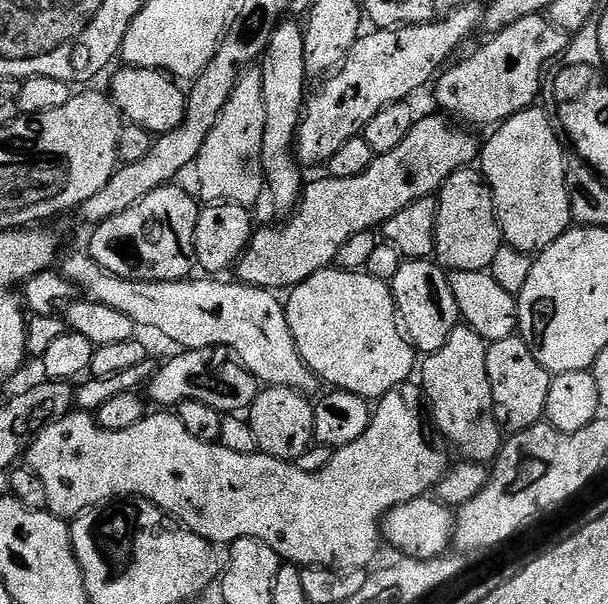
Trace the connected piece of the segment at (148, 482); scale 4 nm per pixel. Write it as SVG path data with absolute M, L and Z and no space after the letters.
M407 382L396 386L387 396L377 401L372 412L372 419L368 430L356 438L348 446L337 449L334 456L319 472L305 472L298 468L297 463L288 460L278 460L274 456L267 456L259 451L252 454L236 454L236 450L228 450L221 442L209 444L200 442L184 430L184 422L170 410L158 410L158 413L147 414L143 420L136 422L136 426L128 426L128 430L104 430L99 426L97 419L91 413L81 410L71 410L66 416L52 419L42 429L43 432L30 444L30 449L24 452L25 463L44 482L44 494L46 495L46 508L54 515L63 518L77 518L83 512L90 511L113 501L115 498L141 498L150 500L157 508L161 508L167 517L173 518L181 527L187 528L189 532L195 532L200 538L215 546L229 546L240 538L252 538L272 546L276 554L286 562L295 566L317 566L320 568L361 568L369 569L369 564L378 556L378 543L383 543L382 522L389 512L404 502L412 502L416 498L427 495L446 474L448 461L446 461L447 445L436 435L431 421L428 419L428 408L424 403L424 393L417 383Z

